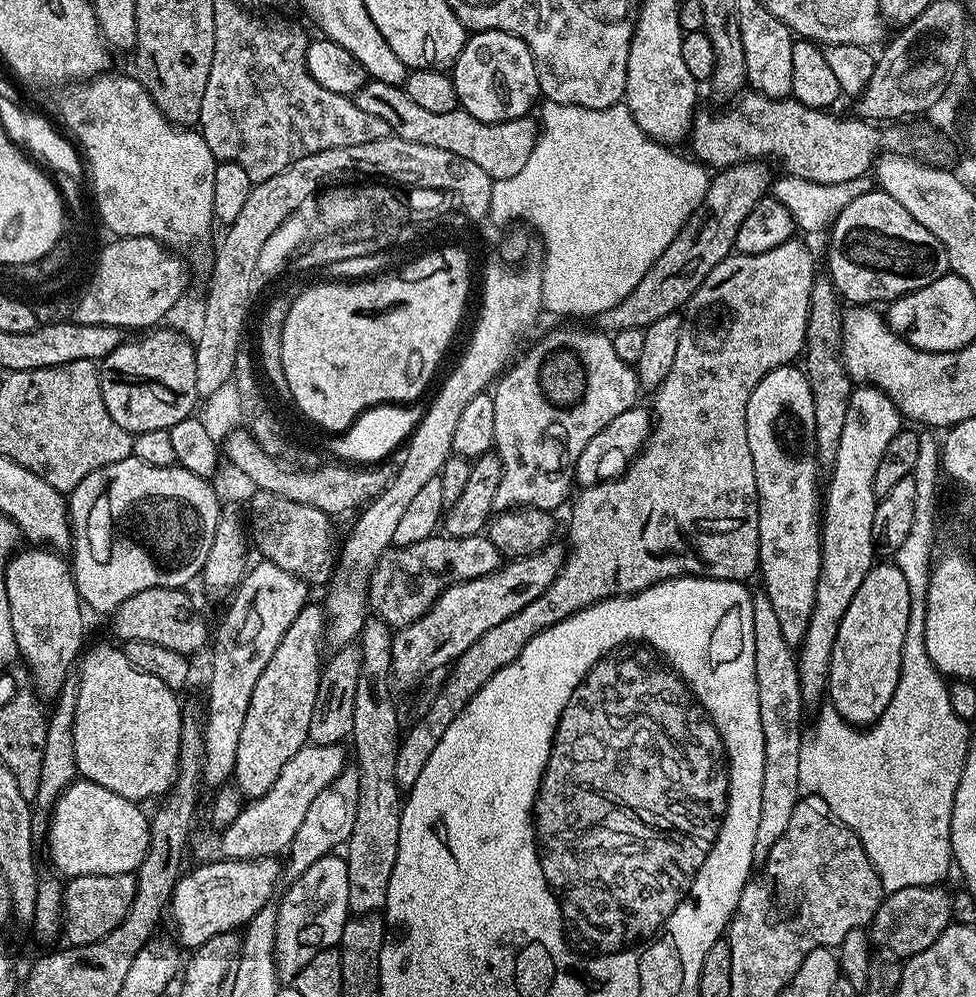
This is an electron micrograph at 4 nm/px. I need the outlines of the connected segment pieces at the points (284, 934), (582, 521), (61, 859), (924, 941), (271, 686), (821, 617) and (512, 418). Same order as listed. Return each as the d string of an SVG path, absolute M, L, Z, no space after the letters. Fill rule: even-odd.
M332 856L318 858L302 874L302 878L287 885L288 893L278 900L278 926L276 927L276 970L281 981L295 981L296 975L318 954L322 947L320 939L324 936L324 899L328 896L328 871L334 862Z
M800 238L782 242L782 246L774 246L774 250L766 250L766 254L727 256L725 260L718 262L718 266L714 266L714 270L710 270L710 274L706 274L706 282L702 282L702 286L698 286L698 290L686 305L686 319L680 326L678 355L674 358L674 367L670 369L666 382L662 382L662 386L656 389L651 397L653 400L652 404L650 403L650 411L654 417L654 423L644 447L613 480L603 480L601 484L579 489L580 497L577 498L576 505L572 508L572 521L568 524L569 541L567 540L567 543L570 547L567 549L564 565L558 578L554 578L554 582L550 582L546 592L538 598L534 598L534 602L530 602L530 606L522 606L522 610L518 610L518 614L506 618L506 622L498 622L498 626L490 626L490 630L486 630L486 634L482 634L482 638L478 638L478 642L474 642L474 646L470 646L470 650L462 653L451 665L452 674L449 676L448 682L433 698L424 712L424 717L408 733L405 731L399 741L394 762L394 778L398 789L407 790L414 786L414 782L418 782L418 774L422 774L422 769L430 759L430 754L434 754L438 741L444 737L446 730L452 728L454 718L458 718L458 714L462 714L462 710L470 702L470 698L474 698L474 694L478 694L478 690L482 690L482 686L486 686L486 682L490 682L490 678L494 678L494 674L498 674L498 670L502 670L502 666L510 666L510 662L514 662L514 658L518 658L518 654L522 654L526 642L530 642L530 638L534 638L534 634L570 618L574 613L581 612L583 608L588 608L592 604L608 600L612 596L633 596L635 592L646 590L662 580L673 580L675 576L705 576L715 580L748 582L751 576L757 575L760 566L760 555L758 554L758 510L760 507L758 506L758 486L754 478L754 457L750 455L750 441L746 438L746 402L750 402L750 394L754 390L754 386L758 386L758 382L762 382L762 378L766 378L766 374L770 374L770 370L791 365L795 361L792 359L795 356L797 359L803 353L808 339L810 290L817 275L816 260L812 257L811 250L800 241Z
M80 778L70 785L56 800L50 813L50 828L48 830L48 852L59 875L64 874L67 879L86 874L114 874L135 873L145 860L149 848L151 821L147 813L137 801L122 798L105 787L98 786L89 780Z
M910 886L906 890L889 892L880 901L870 925L870 940L873 945L884 944L883 951L896 958L907 958L926 950L942 930L946 930L952 919L952 896L944 886L919 888Z
M306 604L294 618L266 670L262 670L262 678L254 682L254 694L250 694L250 710L246 710L246 722L242 722L238 758L232 771L236 787L249 801L266 794L266 790L278 782L282 766L309 743L310 714L314 714L314 698L318 698L320 654L327 633L323 607L314 604Z
M860 386L853 391L850 410L846 410L842 442L838 442L836 461L830 465L832 477L829 480L827 477L826 495L822 500L822 562L814 600L814 614L810 614L810 626L803 642L798 646L796 657L800 690L805 705L819 705L825 699L830 658L834 650L834 638L842 622L842 614L846 614L846 606L850 606L854 594L858 594L862 578L866 578L877 559L878 549L872 543L874 510L878 499L874 494L874 474L878 474L878 462L882 462L882 454L886 454L886 446L890 446L890 438L894 438L894 434L901 430L901 414L881 388Z
M595 327L589 328L556 328L549 336L544 336L540 344L536 344L518 364L513 363L495 381L494 395L494 451L500 457L502 474L498 482L498 494L494 494L494 502L504 510L517 506L530 508L556 507L574 488L576 463L586 450L586 442L598 434L622 410L630 410L637 403L636 369L631 364L622 362L614 351L611 335L605 334Z

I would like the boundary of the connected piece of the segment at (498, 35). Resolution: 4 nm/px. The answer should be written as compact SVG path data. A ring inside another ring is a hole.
M497 28L473 31L465 39L464 49L452 65L450 75L458 94L459 107L483 124L528 116L532 103L534 108L538 100L540 87L532 51L526 42L522 42L522 38L500 32Z

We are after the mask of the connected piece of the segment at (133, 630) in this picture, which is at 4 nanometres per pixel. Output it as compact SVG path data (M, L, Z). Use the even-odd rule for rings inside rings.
M151 588L126 598L110 616L117 641L155 642L158 646L166 646L166 650L178 650L178 654L191 657L192 652L209 643L210 628L204 625L186 593L184 588Z

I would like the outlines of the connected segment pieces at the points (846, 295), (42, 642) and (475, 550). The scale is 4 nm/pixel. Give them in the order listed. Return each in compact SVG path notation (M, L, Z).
M869 190L854 198L854 202L850 202L850 206L846 206L831 224L831 232L826 272L832 285L849 305L876 306L879 305L879 300L891 302L914 290L922 290L930 286L930 282L938 282L938 278L949 275L948 255L942 242L938 242L938 238L934 238L934 234L930 234L930 230L926 230L922 222L914 222L914 214L910 214L885 192Z
M28 546L25 552L17 551L2 570L17 653L32 671L36 695L48 702L55 701L66 678L73 675L85 647L85 609L72 581L72 569L60 556L59 551L44 546Z
M433 534L410 546L393 545L380 554L372 571L366 591L369 607L389 627L399 630L417 621L449 586L496 572L501 564L500 551L484 534L470 538Z

